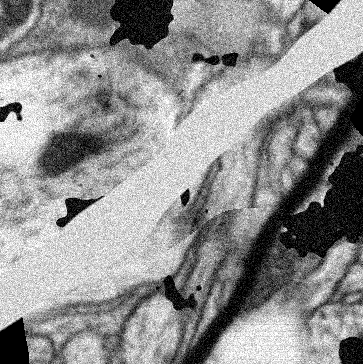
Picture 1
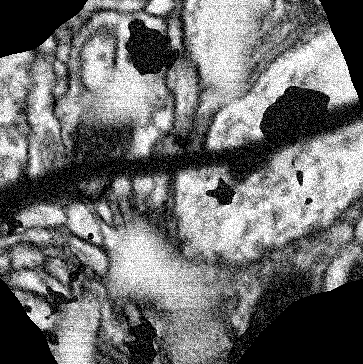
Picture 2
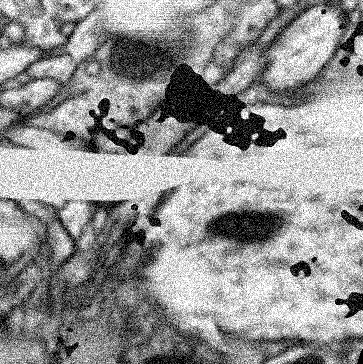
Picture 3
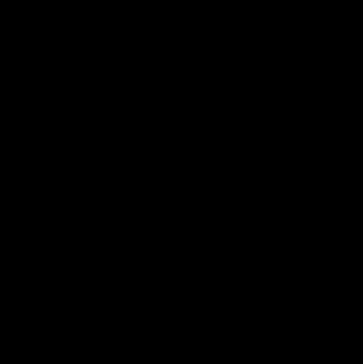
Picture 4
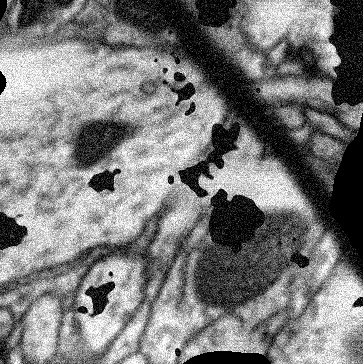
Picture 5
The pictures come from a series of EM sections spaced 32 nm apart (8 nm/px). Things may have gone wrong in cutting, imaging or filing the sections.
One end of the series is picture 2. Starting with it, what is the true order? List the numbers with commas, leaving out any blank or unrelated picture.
2, 3, 1, 5

